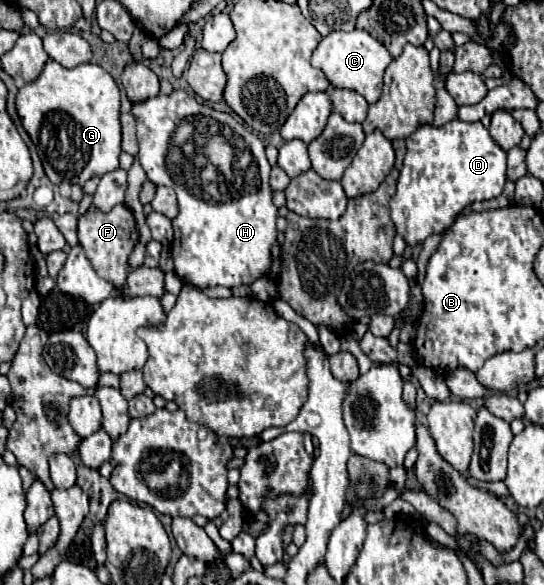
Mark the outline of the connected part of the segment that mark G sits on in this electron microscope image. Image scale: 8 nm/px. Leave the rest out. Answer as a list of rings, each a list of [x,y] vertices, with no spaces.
[[[49,59],[33,83],[27,83],[17,93],[17,113],[25,131],[31,135],[37,153],[43,161],[45,173],[51,183],[71,181],[83,185],[93,175],[103,175],[119,167],[121,153],[120,92],[113,77],[99,65],[85,63],[75,69],[65,69],[57,61]]]

